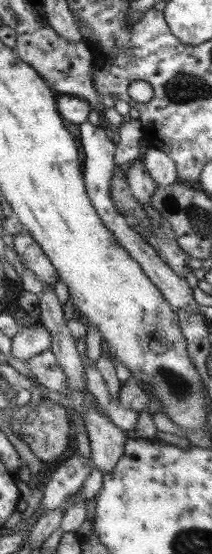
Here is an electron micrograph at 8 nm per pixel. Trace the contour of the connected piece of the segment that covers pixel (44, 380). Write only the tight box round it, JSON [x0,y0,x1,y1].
[27,349,68,394]

